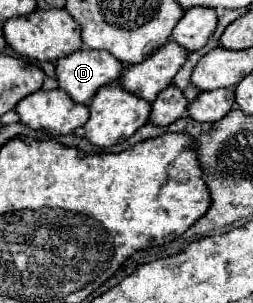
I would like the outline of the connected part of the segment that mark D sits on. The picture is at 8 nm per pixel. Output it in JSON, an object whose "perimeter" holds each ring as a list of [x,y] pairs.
{"perimeter":[[[77,50],[57,60],[55,72],[59,88],[65,90],[71,100],[87,104],[101,86],[121,76],[123,64],[103,50]]]}

